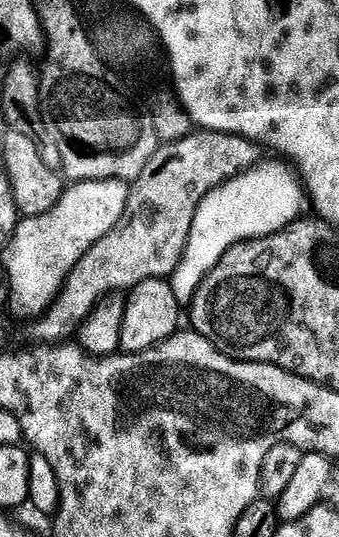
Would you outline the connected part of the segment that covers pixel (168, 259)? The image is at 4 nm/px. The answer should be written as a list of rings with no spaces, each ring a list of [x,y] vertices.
[[[196,129],[189,136],[176,142],[160,145],[157,153],[145,164],[145,172],[135,179],[127,196],[127,207],[121,220],[104,236],[71,270],[71,275],[59,290],[59,295],[51,303],[41,317],[34,323],[31,334],[43,344],[63,344],[78,335],[87,318],[101,306],[106,294],[115,294],[118,290],[130,291],[132,286],[141,284],[150,278],[170,279],[189,240],[189,232],[193,228],[193,216],[197,216],[197,208],[201,200],[209,192],[213,192],[221,184],[233,180],[246,170],[252,170],[260,161],[260,147],[250,138],[241,134],[222,134],[216,130]]]

